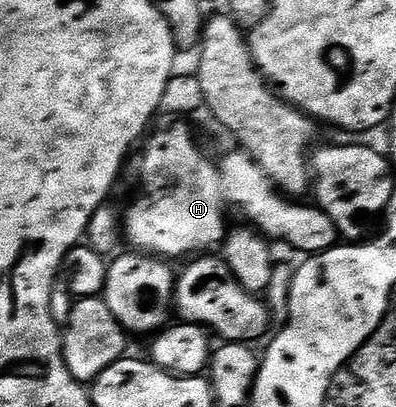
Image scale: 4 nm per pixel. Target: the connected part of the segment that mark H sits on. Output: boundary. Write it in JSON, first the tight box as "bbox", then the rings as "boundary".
{"bbox":[125,121,341,261],"boundary":[[[171,121],[168,127],[163,127],[155,136],[142,144],[139,155],[139,179],[143,182],[143,195],[135,199],[125,211],[125,239],[132,243],[132,248],[143,253],[150,253],[156,257],[166,257],[175,261],[178,255],[190,256],[192,253],[207,253],[210,247],[218,248],[227,238],[229,224],[227,214],[231,210],[240,211],[246,222],[254,230],[262,233],[268,240],[280,239],[288,243],[295,251],[304,251],[304,256],[322,255],[330,251],[340,242],[341,236],[337,225],[320,209],[318,205],[306,207],[303,201],[292,201],[288,196],[280,193],[270,177],[263,172],[261,165],[251,160],[250,155],[242,149],[234,149],[218,163],[210,159],[199,148],[195,135],[187,121]]]}

